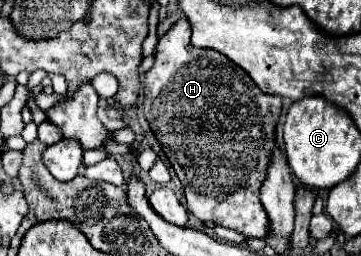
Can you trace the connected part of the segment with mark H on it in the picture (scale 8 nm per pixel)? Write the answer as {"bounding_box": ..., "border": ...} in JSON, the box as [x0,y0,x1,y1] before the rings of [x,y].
{"bounding_box":[145,16,281,240],"border":[[[183,16],[157,42],[155,64],[145,74],[145,118],[163,146],[165,156],[175,168],[187,198],[187,208],[199,220],[213,220],[217,226],[245,234],[245,238],[265,240],[269,232],[269,216],[259,200],[259,184],[269,164],[271,148],[275,146],[275,126],[281,114],[281,98],[259,92],[243,68],[231,64],[209,48],[195,48],[191,42],[191,24]]]}

